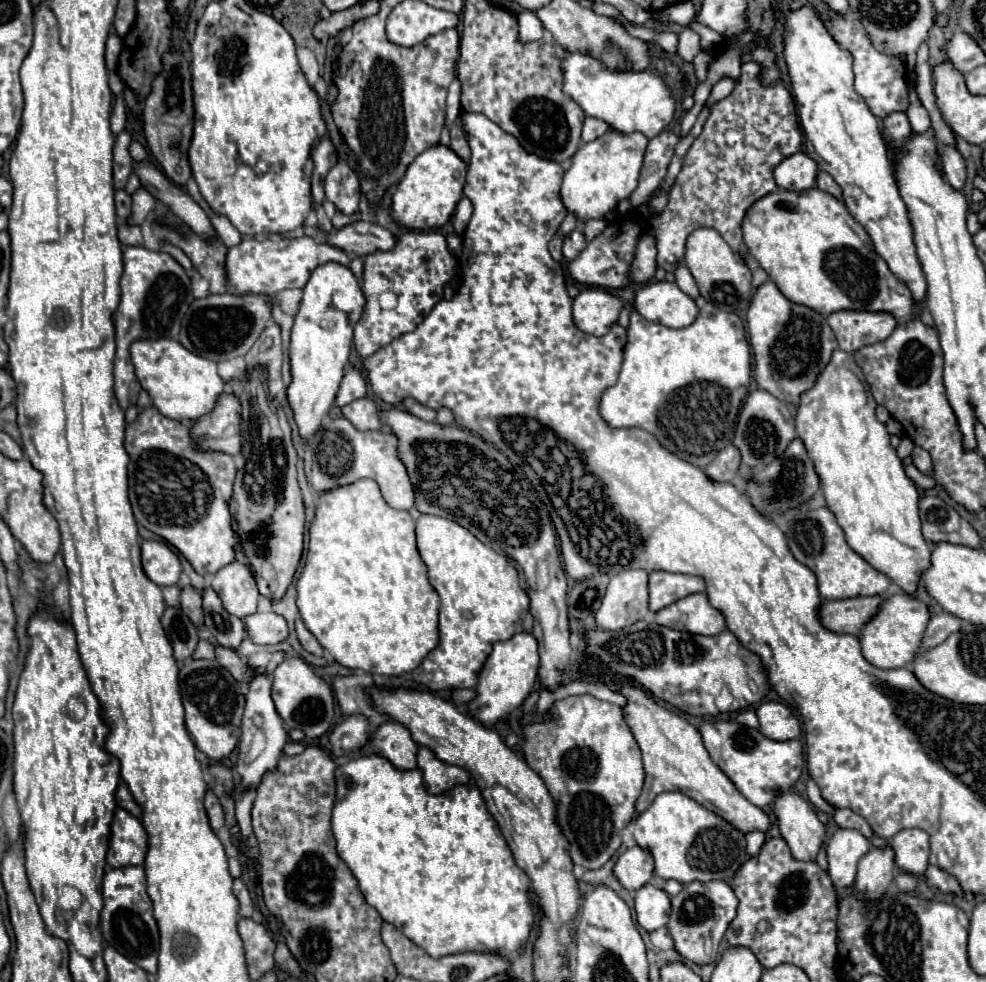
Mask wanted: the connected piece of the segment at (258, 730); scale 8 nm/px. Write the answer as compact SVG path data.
M256 674L256 682L248 686L248 696L246 696L246 710L244 710L244 720L242 720L242 734L240 734L240 754L236 762L236 772L240 776L238 790L246 790L250 786L258 786L260 778L268 770L276 770L278 758L282 754L284 744L288 742L288 732L284 728L284 722L280 722L280 716L276 714L272 696L270 696L270 676Z

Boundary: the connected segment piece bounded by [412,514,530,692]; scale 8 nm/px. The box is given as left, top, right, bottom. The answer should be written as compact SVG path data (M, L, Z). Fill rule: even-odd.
M422 514L416 520L416 542L428 568L430 584L436 588L442 604L440 644L412 672L412 678L432 692L476 688L478 674L492 646L500 640L510 640L520 630L530 600L520 588L518 572L506 556L496 554L458 522Z

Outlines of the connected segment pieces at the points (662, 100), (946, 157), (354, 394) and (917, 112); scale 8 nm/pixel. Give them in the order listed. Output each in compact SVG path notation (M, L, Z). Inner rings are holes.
M566 50L560 54L560 68L564 76L562 90L572 96L588 116L604 118L604 122L608 122L614 130L624 134L642 132L644 136L654 138L674 120L676 102L672 98L672 90L664 76L652 68L642 72L610 70L602 64L602 60L590 54Z
M940 144L938 146L938 152L940 152L940 160L942 160L944 178L956 190L964 190L964 184L966 184L966 162L964 162L962 154L958 152L958 148L956 146Z
M350 370L348 374L344 374L342 378L342 384L340 384L340 390L336 394L336 406L342 408L358 398L364 398L366 396L366 380L362 376L360 370Z
M910 88L910 108L908 108L908 120L914 132L926 132L930 128L930 116L926 112L926 108L918 102L918 96L914 92L914 88Z

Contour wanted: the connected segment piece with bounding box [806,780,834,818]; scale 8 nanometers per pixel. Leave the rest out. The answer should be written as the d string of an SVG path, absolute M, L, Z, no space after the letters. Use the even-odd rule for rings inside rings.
M808 780L808 790L806 790L806 794L808 794L808 800L820 810L820 812L824 812L828 818L832 818L834 816L834 808L832 806L828 806L826 802L824 802L824 798L820 796L820 790L818 790L818 786L812 782L812 780Z

